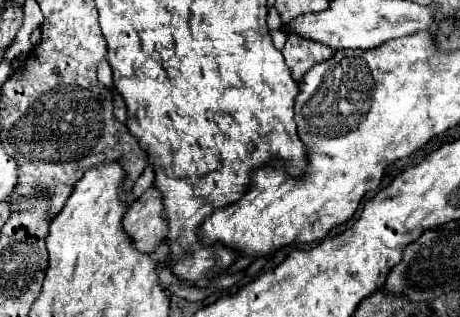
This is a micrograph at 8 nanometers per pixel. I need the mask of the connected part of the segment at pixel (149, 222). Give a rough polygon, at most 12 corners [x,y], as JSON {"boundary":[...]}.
{"boundary":[[158,187],[128,209],[124,229],[136,249],[154,253],[168,237]]}

